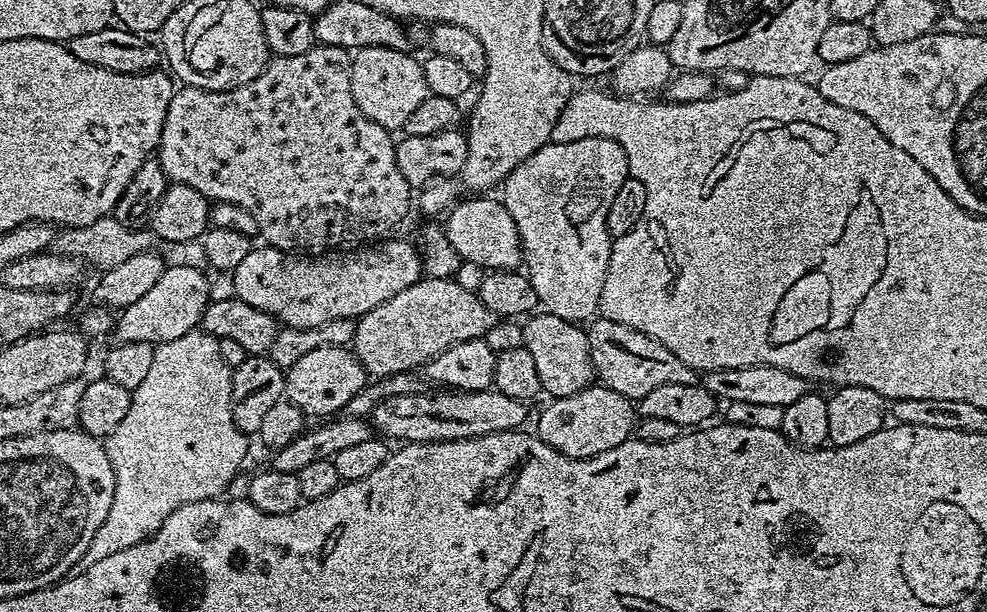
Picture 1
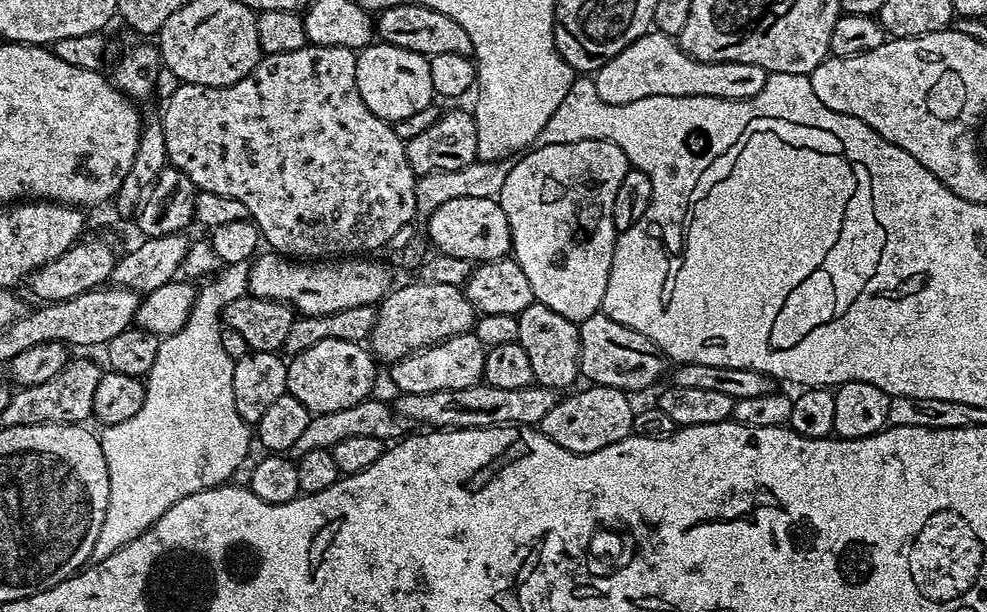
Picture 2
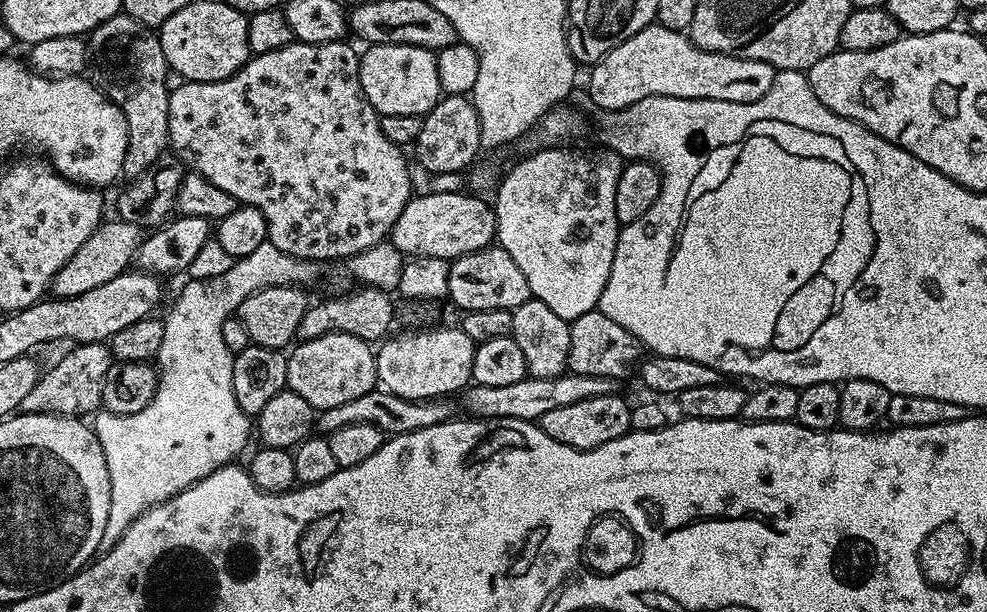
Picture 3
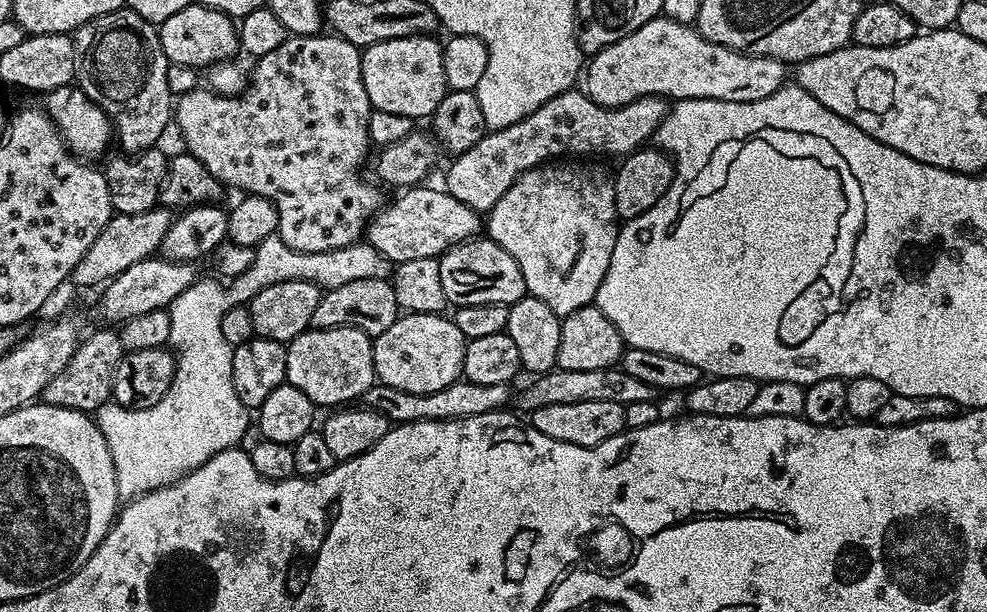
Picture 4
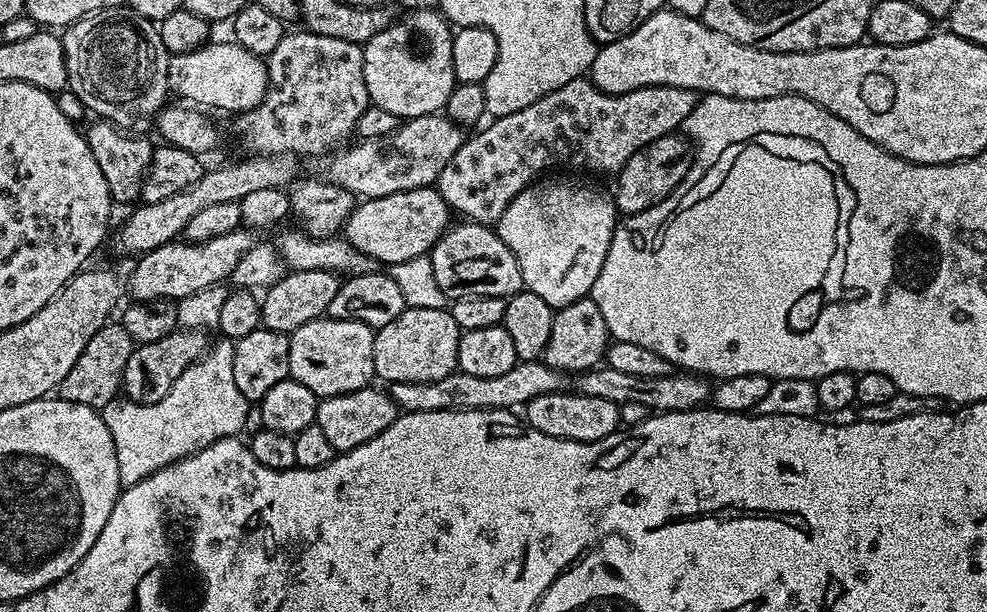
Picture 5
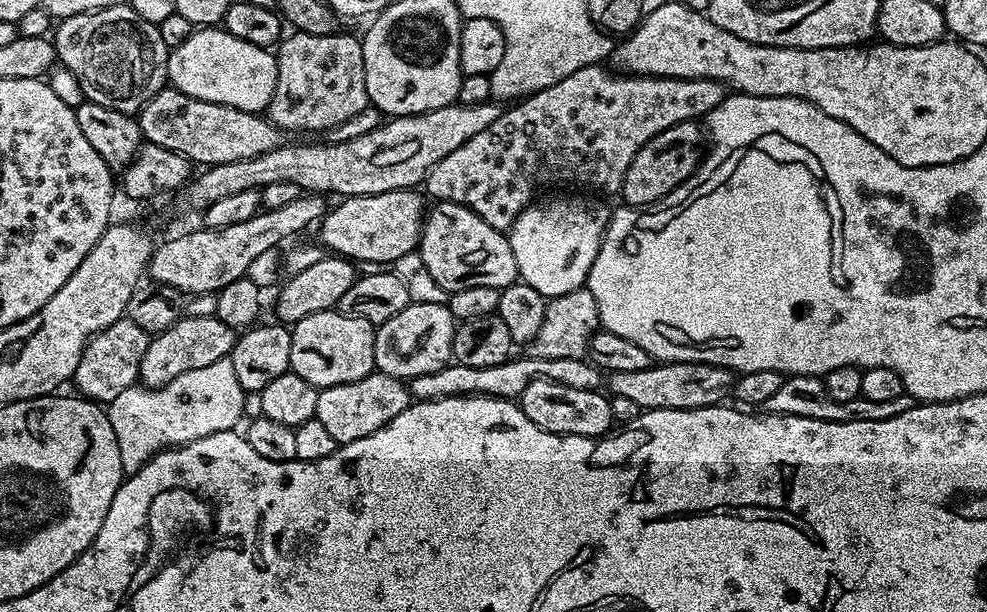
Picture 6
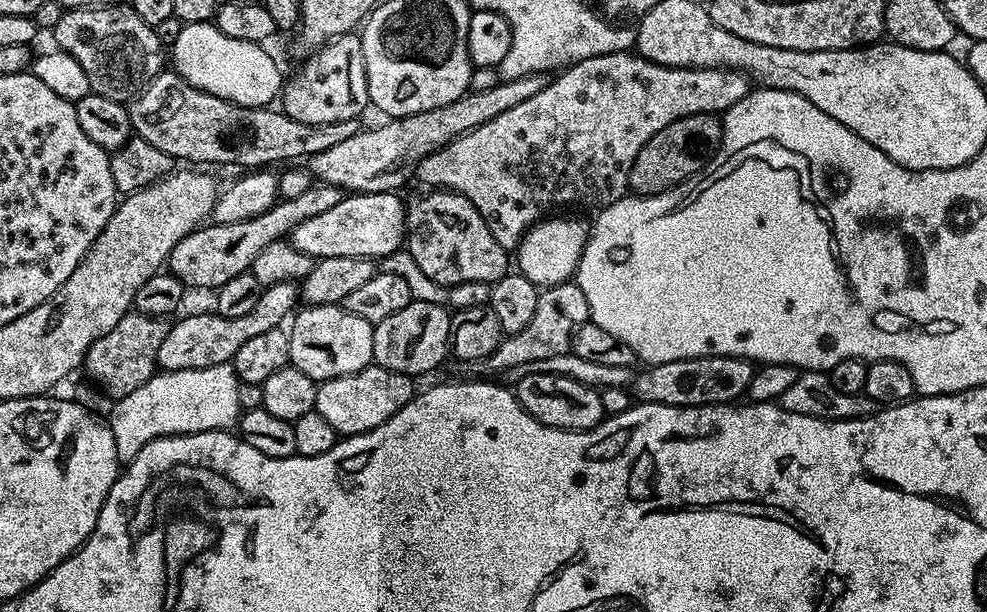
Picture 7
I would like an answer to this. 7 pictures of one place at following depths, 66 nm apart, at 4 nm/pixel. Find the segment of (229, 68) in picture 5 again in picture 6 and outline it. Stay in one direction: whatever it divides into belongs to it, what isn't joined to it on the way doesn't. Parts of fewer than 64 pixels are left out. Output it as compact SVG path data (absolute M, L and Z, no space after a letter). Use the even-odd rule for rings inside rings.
M218 26L193 29L182 43L171 49L167 60L168 81L180 93L199 101L230 105L235 109L263 113L277 86L275 55L266 48L244 42Z

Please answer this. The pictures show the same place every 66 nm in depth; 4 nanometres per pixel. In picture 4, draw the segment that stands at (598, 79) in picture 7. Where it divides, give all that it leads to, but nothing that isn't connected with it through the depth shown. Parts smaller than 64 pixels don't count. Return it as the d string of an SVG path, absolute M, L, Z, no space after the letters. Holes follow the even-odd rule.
M587 91L563 92L558 98L550 98L550 102L538 106L538 110L522 118L522 122L514 122L514 126L506 126L497 132L485 132L470 150L451 161L443 187L458 198L458 202L476 212L488 214L522 173L555 161L563 154L564 148L573 152L576 158L586 158L582 156L591 152L605 152L608 156L620 158L647 145L655 137L669 107L669 101L663 96L643 96L626 106L604 108L590 99Z

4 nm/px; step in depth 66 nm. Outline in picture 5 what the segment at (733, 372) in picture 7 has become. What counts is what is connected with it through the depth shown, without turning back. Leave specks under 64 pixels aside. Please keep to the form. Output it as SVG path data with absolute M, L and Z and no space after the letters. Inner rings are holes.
M607 366L589 368L575 377L575 391L590 398L606 398L606 402L622 404L638 402L649 408L652 414L662 412L689 412L692 408L707 405L710 400L710 384L703 375L687 370L674 370L662 378L638 378L634 374L621 374Z

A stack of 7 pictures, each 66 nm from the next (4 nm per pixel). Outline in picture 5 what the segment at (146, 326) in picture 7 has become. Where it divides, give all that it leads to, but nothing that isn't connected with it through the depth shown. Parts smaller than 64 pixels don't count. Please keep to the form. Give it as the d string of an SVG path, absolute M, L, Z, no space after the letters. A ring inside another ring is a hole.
M105 322L90 338L90 342L86 342L86 350L82 350L78 362L74 362L70 374L66 374L61 382L59 399L103 410L111 400L121 395L126 362L130 362L133 347L134 341L120 323Z

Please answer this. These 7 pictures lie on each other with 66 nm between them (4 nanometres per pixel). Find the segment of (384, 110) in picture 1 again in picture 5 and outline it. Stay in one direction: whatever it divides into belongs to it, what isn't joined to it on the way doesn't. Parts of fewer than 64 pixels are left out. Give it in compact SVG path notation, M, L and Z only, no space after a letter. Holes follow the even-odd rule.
M435 7L432 8L416 8L409 16L401 15L396 23L374 34L374 38L363 45L364 77L369 101L401 118L439 113L457 86L454 58L450 55L454 28Z

